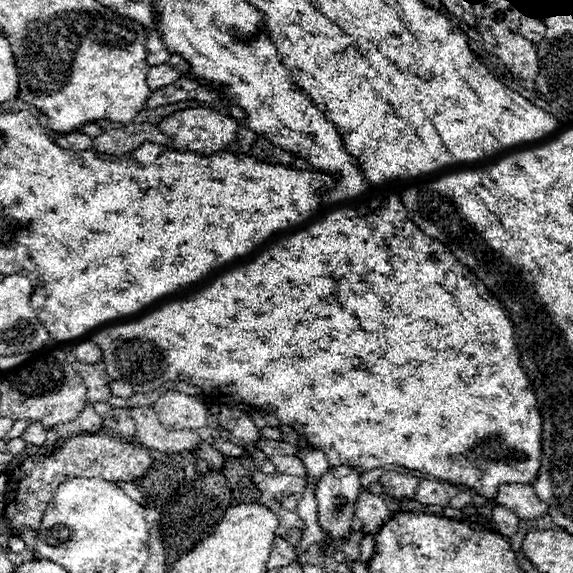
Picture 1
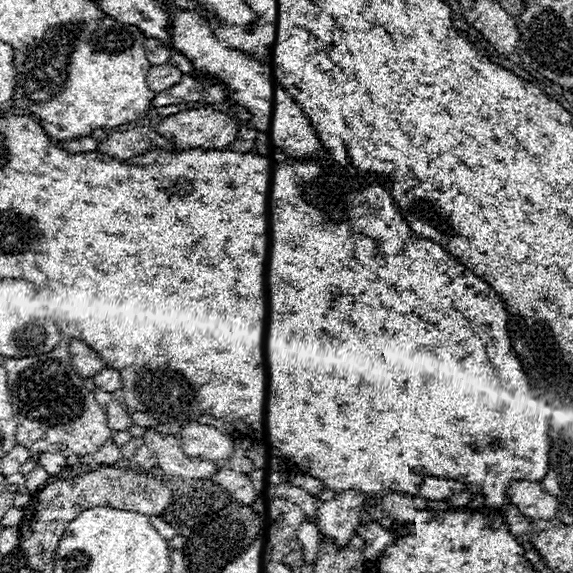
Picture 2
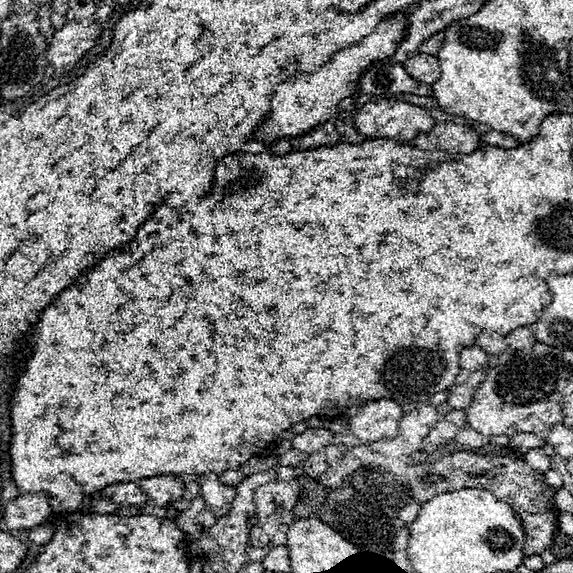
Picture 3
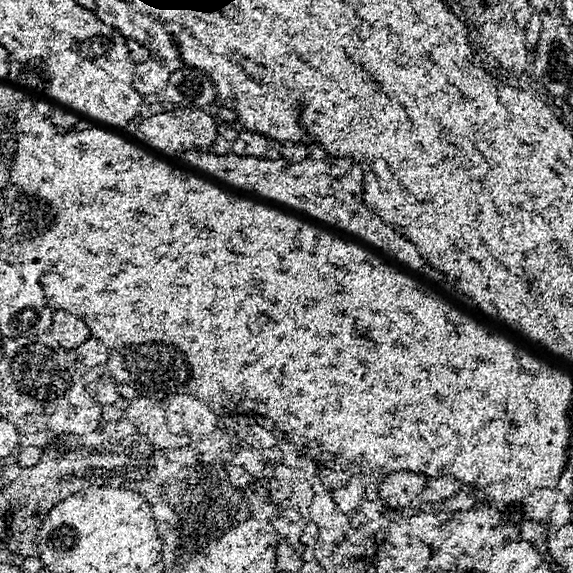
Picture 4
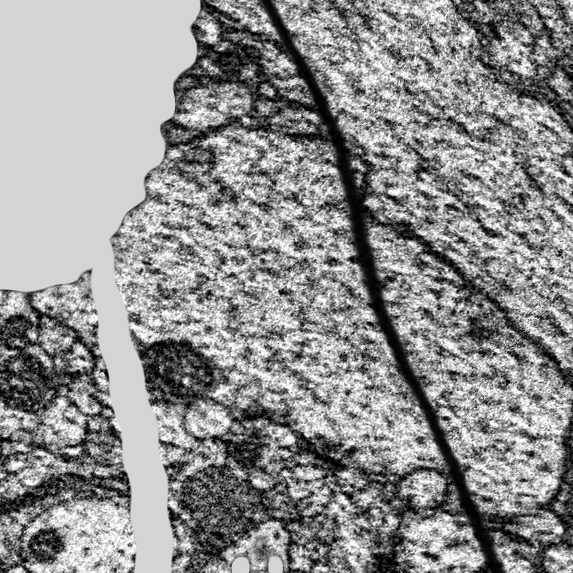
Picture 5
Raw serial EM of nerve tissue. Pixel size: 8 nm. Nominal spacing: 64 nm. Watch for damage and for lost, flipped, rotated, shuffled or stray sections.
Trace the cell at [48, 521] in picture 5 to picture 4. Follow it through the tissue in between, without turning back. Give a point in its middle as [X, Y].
[108, 537]

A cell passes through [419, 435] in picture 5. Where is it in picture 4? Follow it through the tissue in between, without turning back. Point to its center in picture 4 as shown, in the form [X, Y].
[273, 270]

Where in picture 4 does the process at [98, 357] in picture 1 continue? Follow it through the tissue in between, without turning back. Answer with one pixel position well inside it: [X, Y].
[92, 353]

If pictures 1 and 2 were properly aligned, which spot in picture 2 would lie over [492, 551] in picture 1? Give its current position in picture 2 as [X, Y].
[496, 546]

